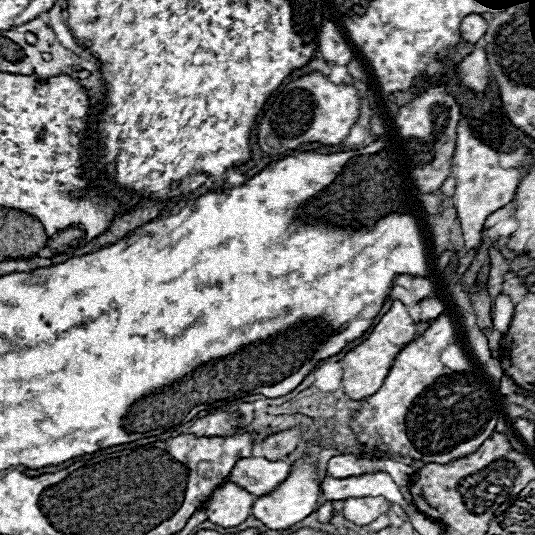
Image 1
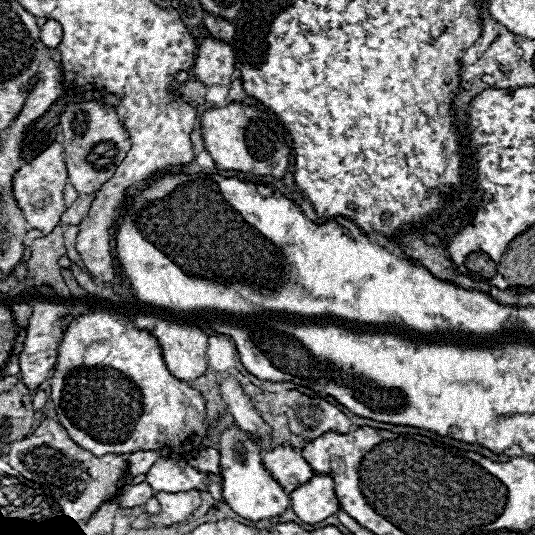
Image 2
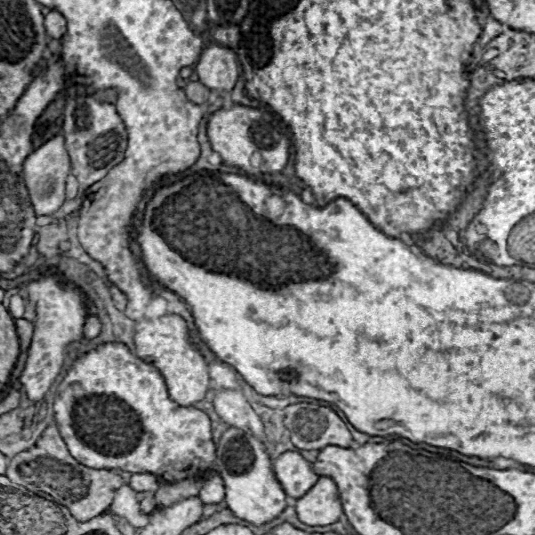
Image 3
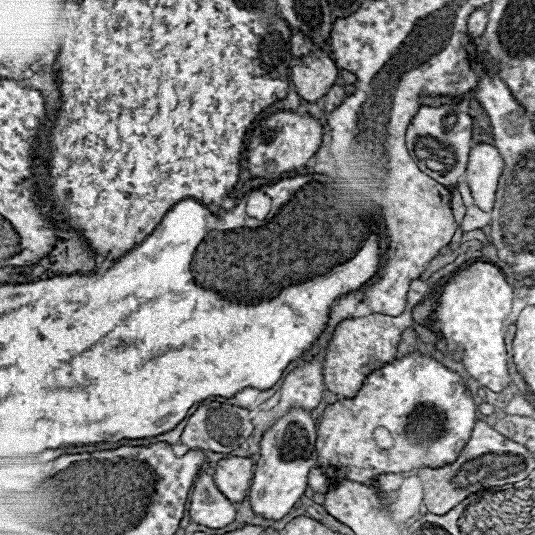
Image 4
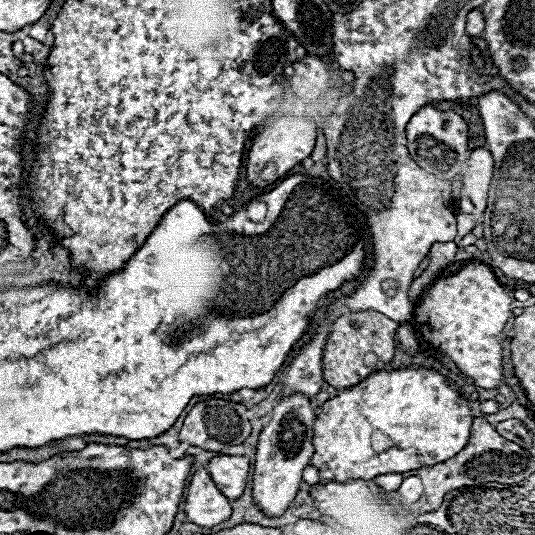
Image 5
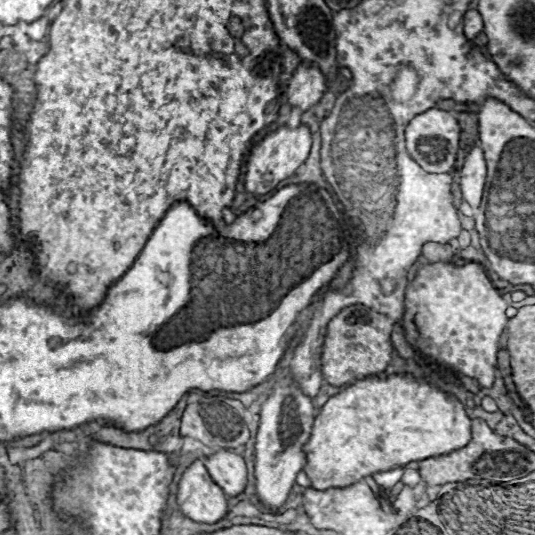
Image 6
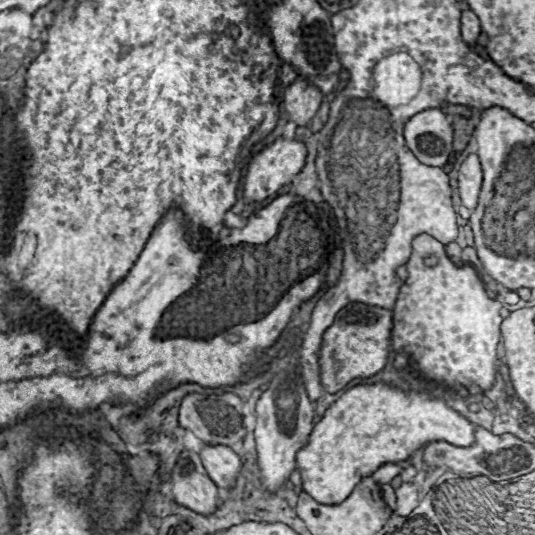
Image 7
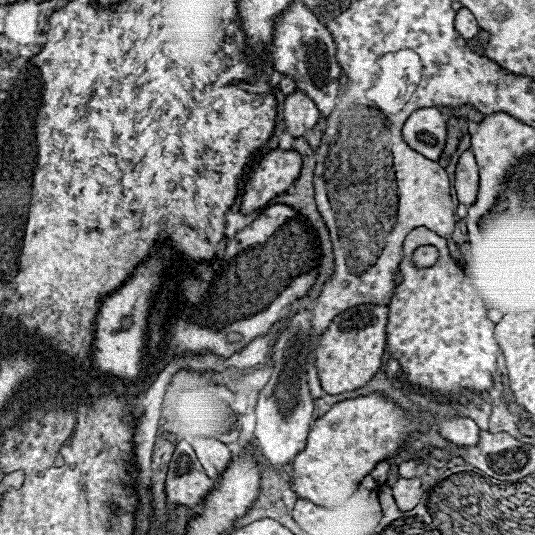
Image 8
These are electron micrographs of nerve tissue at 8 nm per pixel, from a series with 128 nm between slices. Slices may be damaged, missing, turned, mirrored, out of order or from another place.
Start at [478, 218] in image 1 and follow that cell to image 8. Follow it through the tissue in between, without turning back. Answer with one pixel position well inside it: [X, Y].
[466, 181]

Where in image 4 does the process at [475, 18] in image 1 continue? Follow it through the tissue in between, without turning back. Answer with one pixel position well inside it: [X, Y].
[477, 22]

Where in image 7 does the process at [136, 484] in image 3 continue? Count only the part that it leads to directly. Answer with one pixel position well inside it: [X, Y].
[386, 474]

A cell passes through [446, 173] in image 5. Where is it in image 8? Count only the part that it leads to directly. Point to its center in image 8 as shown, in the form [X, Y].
[426, 129]

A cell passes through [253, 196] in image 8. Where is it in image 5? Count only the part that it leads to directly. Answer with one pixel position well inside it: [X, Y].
[288, 141]

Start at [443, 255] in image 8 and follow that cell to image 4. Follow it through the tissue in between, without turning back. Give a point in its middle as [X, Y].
[470, 314]

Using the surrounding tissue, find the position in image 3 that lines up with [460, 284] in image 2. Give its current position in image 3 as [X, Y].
[461, 260]

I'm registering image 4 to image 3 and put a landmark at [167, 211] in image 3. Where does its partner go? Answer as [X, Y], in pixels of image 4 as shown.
[367, 211]

